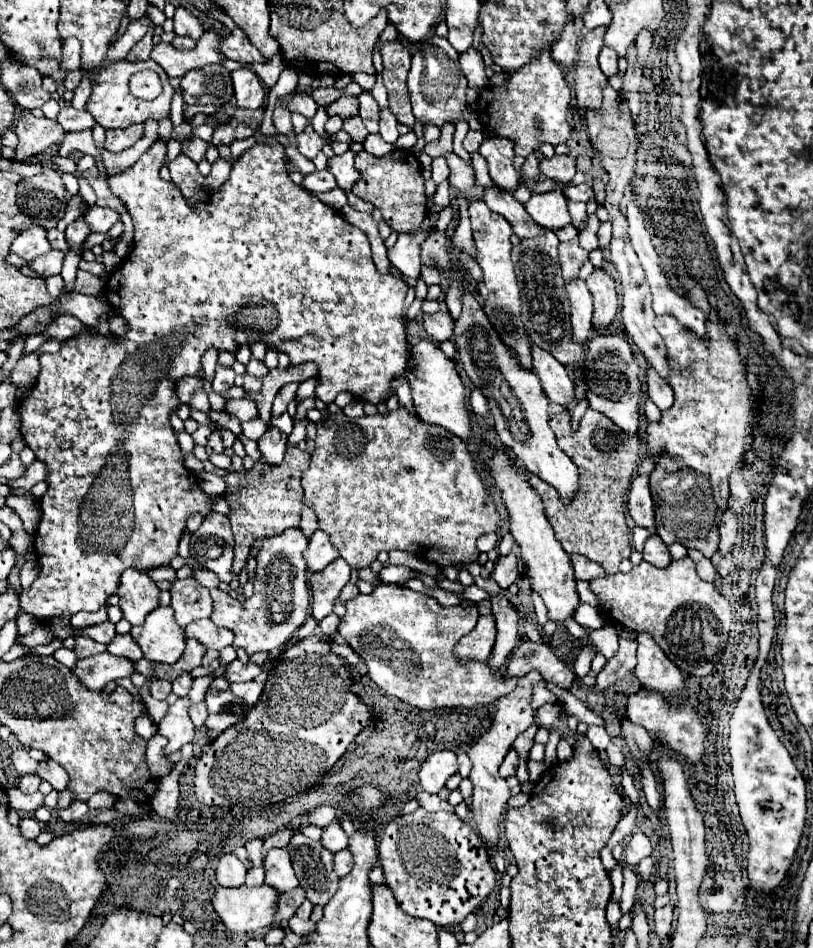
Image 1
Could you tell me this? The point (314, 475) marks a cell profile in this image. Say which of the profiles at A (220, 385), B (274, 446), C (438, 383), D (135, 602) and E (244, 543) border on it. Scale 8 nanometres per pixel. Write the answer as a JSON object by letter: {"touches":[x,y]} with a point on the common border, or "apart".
{"A":"apart","B":"apart","C":{"touches":[439,425]},"D":"apart","E":{"touches":[300,480]}}

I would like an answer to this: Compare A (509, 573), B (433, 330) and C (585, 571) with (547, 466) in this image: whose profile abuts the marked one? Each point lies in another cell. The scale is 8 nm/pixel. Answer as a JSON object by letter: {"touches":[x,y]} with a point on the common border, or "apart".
{"A":"apart","B":{"touches":[452,330]},"C":"apart"}

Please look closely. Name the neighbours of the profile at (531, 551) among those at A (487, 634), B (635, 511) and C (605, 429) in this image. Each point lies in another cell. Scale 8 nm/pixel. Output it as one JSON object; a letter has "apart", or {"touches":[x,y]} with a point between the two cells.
{"A":"apart","B":"apart","C":{"touches":[543,512]}}

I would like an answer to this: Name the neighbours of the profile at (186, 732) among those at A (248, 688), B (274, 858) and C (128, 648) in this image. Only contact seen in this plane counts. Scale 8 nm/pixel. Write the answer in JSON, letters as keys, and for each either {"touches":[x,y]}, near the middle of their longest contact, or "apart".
{"A":"apart","B":"apart","C":"apart"}

